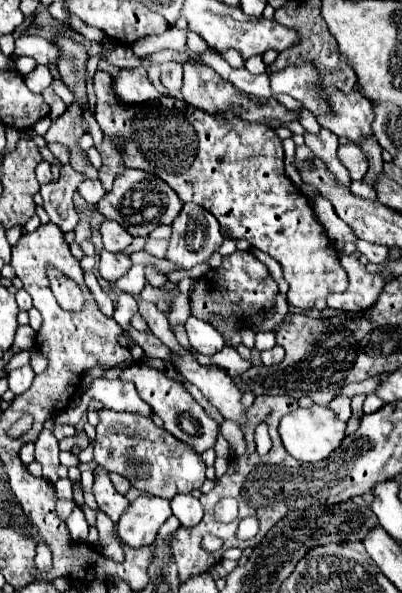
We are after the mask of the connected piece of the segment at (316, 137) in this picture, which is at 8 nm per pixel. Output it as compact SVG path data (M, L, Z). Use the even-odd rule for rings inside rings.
M321 128L317 134L305 134L305 144L313 150L315 156L319 156L327 164L327 168L337 176L337 180L343 186L351 184L351 178L347 176L347 168L337 158L339 138L331 130Z

